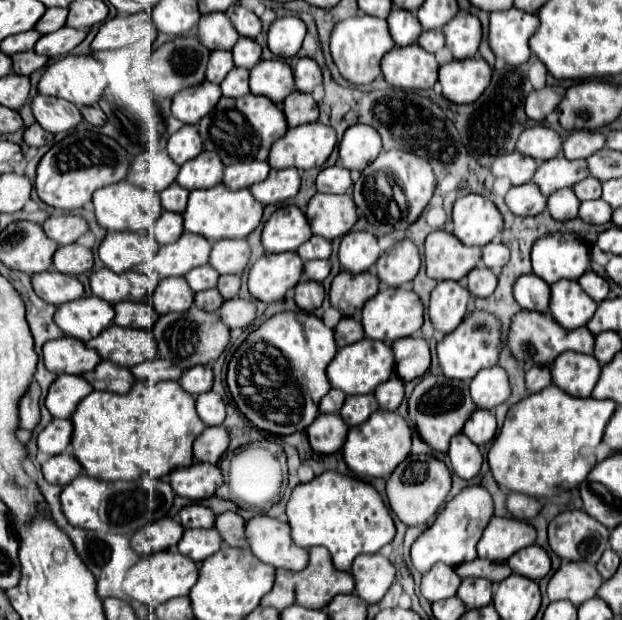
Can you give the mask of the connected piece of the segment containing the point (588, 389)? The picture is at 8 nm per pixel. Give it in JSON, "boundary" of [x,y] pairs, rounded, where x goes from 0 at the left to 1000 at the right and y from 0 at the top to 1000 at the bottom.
{"boundary":[[[905,568],[886,587],[886,603],[889,616],[912,635],[928,642],[947,642],[966,606],[966,590],[950,571]]]}

